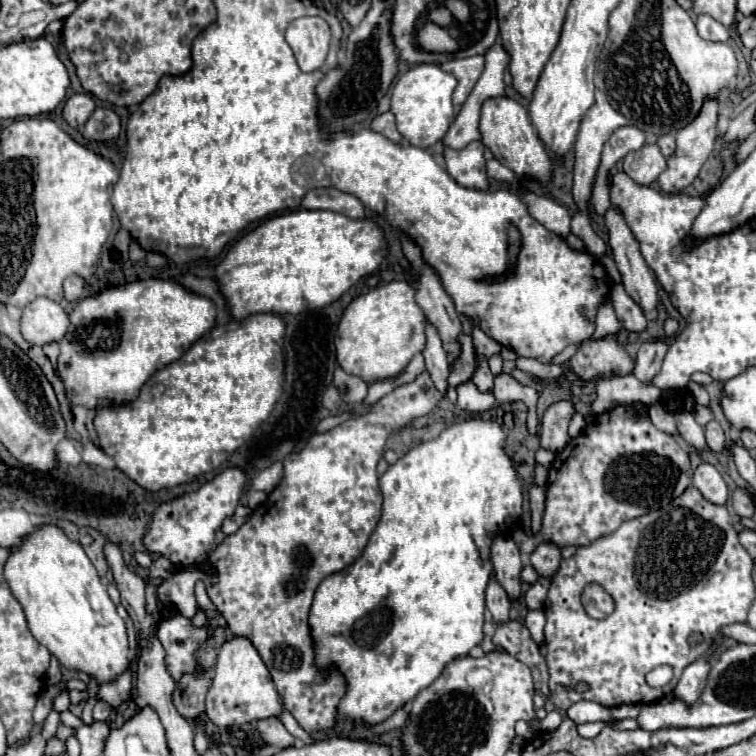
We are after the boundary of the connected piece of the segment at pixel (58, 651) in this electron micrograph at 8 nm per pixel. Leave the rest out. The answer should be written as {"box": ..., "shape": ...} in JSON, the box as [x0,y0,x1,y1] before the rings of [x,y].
{"box":[5,526,129,686],"shape":[[[43,526],[29,536],[5,564],[5,578],[25,610],[31,634],[61,666],[87,674],[97,686],[115,682],[129,670],[129,640],[123,618],[117,614],[95,566],[61,528]]]}

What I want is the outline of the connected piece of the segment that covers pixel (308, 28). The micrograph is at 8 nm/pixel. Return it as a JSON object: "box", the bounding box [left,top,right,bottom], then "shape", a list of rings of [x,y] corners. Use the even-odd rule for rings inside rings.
{"box":[285,18,321,72],"shape":[[[297,18],[289,24],[285,34],[297,64],[303,72],[321,68],[321,18]]]}

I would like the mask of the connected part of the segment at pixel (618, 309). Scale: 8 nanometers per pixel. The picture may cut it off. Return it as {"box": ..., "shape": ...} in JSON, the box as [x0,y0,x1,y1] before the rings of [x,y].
{"box":[611,284,647,332],"shape":[[[617,284],[617,286],[611,290],[611,302],[613,302],[615,314],[617,314],[617,318],[621,320],[621,324],[623,324],[625,330],[629,330],[629,332],[643,332],[643,330],[645,330],[645,326],[647,326],[645,312],[643,312],[643,308],[625,292],[623,284]]]}

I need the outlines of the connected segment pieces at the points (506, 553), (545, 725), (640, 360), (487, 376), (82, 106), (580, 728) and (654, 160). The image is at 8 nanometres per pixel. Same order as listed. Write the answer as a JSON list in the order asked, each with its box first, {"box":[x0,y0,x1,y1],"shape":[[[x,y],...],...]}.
[{"box":[491,536,521,600],"shape":[[[497,536],[491,546],[491,560],[493,560],[493,572],[495,580],[503,586],[509,600],[517,600],[521,596],[521,554],[517,544],[511,538]]]},{"box":[541,710,562,732],"shape":[[[553,710],[549,712],[543,720],[541,720],[541,730],[543,732],[551,732],[557,729],[562,721],[562,714],[556,710]]]},{"box":[633,338,667,384],"shape":[[[651,338],[651,340],[643,342],[637,352],[637,366],[633,370],[633,376],[645,384],[651,382],[661,370],[665,352],[667,352],[665,338]]]},{"box":[471,354,493,390],"shape":[[[477,354],[477,372],[473,374],[471,378],[479,390],[491,390],[493,388],[493,374],[489,370],[489,364],[487,364],[487,358]]]},{"box":[63,92,95,128],"shape":[[[81,92],[81,94],[75,94],[71,96],[67,102],[65,102],[65,108],[63,108],[63,118],[69,122],[69,126],[73,128],[81,128],[89,116],[93,114],[95,110],[95,100],[91,94],[87,92]]]},{"box":[576,722,607,738],"shape":[[[604,722],[587,723],[576,725],[578,733],[584,738],[594,738],[597,736],[602,728],[607,725]]]},{"box":[623,144,667,184],"shape":[[[645,144],[643,148],[629,152],[623,162],[625,174],[637,184],[651,184],[667,168],[667,158],[661,154],[657,144]]]}]

